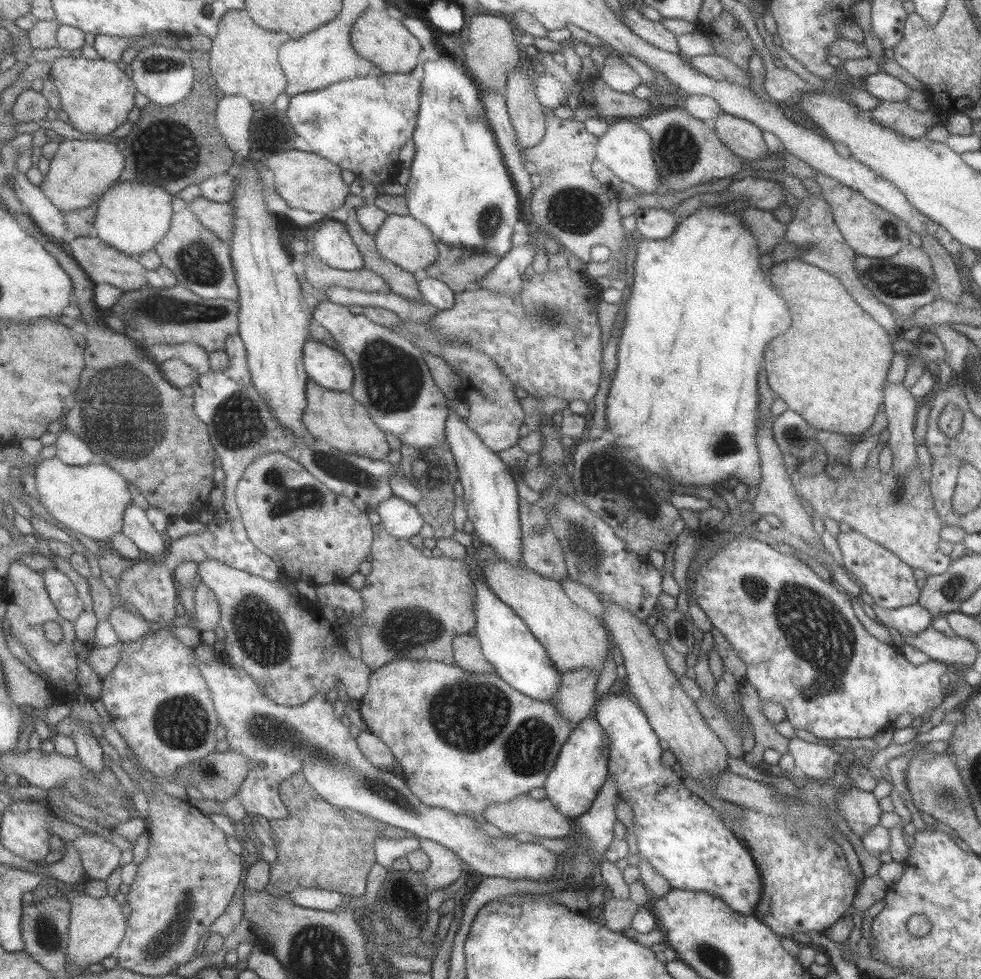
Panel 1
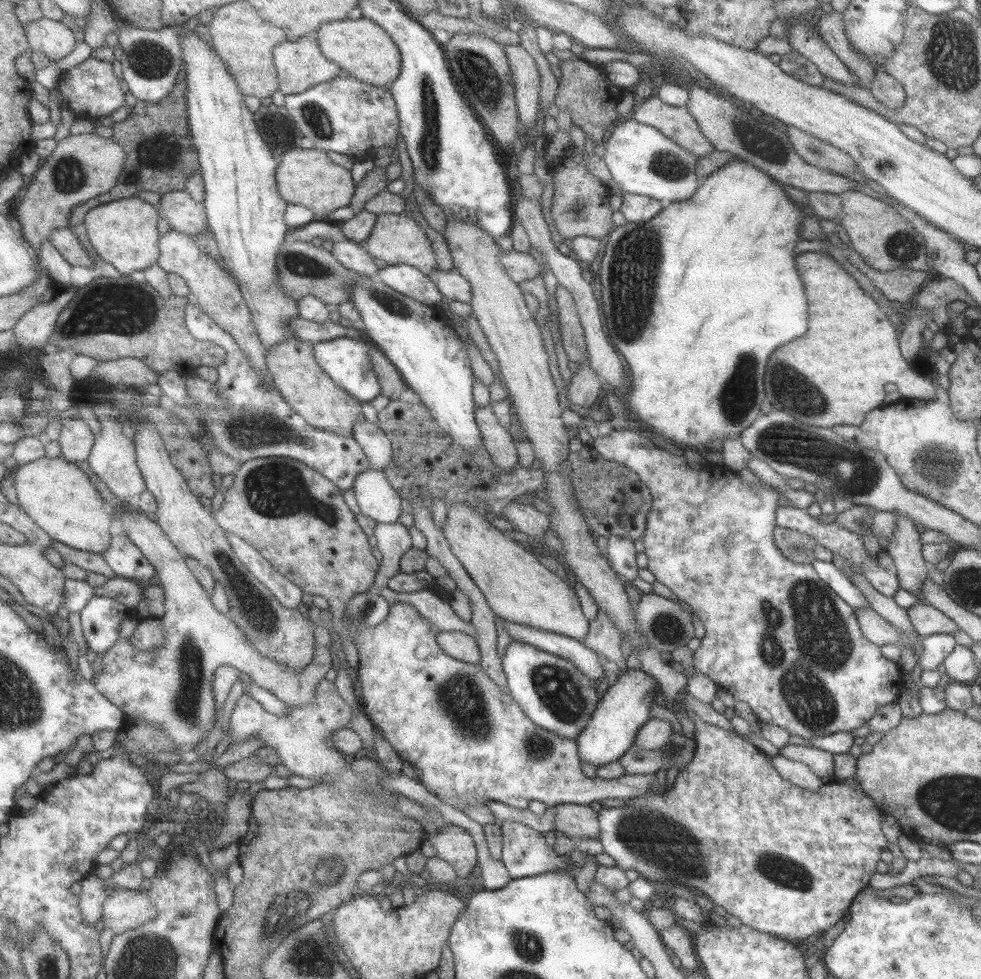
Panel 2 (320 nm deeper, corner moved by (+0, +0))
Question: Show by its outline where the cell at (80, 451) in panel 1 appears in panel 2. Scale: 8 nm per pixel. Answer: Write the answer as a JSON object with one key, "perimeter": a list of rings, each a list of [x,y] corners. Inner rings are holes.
{"perimeter":[[[66,419],[62,425],[62,435],[59,440],[62,447],[62,457],[67,461],[77,463],[89,460],[96,434],[91,426],[82,419]]]}

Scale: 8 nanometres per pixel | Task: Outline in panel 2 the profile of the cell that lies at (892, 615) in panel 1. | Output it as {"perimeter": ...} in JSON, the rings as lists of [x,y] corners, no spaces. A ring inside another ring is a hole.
{"perimeter":[[[815,559],[812,562],[812,567],[819,580],[822,580],[838,598],[844,600],[851,608],[869,607],[861,592],[831,561]]]}

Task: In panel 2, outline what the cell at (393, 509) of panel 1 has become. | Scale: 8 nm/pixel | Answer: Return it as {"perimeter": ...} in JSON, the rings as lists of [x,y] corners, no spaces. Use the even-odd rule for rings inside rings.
{"perimeter":[[[368,468],[359,473],[350,490],[363,516],[377,523],[397,523],[401,500],[385,480],[382,470]]]}

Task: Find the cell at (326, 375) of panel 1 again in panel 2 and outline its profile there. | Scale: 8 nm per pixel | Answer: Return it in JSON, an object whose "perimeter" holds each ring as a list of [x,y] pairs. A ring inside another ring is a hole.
{"perimeter":[[[337,338],[336,340],[315,343],[315,358],[319,361],[319,366],[334,379],[334,382],[343,388],[347,393],[353,395],[361,402],[373,400],[380,394],[381,388],[375,378],[375,372],[371,368],[369,359],[369,348],[372,345],[368,341],[358,338]]]}

